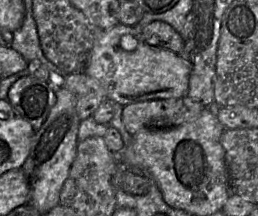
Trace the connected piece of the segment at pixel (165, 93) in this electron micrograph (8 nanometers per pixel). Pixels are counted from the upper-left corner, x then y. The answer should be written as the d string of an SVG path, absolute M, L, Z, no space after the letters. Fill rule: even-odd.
M118 23L108 30L103 30L92 48L89 62L83 73L96 79L103 86L107 99L123 106L146 100L180 98L187 96L189 88L188 64L179 54L146 43L136 25L130 27Z

